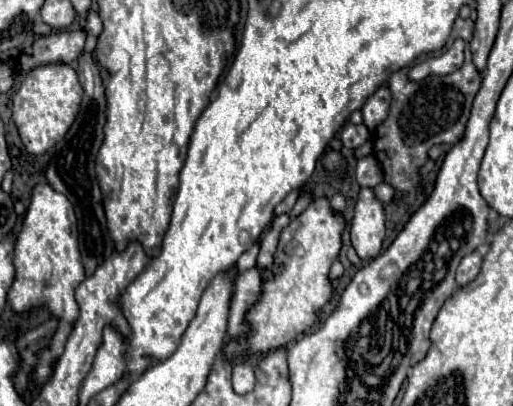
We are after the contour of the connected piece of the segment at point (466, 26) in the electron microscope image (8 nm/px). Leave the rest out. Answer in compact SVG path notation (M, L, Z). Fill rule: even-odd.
M458 17L454 21L454 27L452 27L452 37L462 37L466 41L466 47L472 39L472 33L474 33L474 21L472 19L462 19Z

